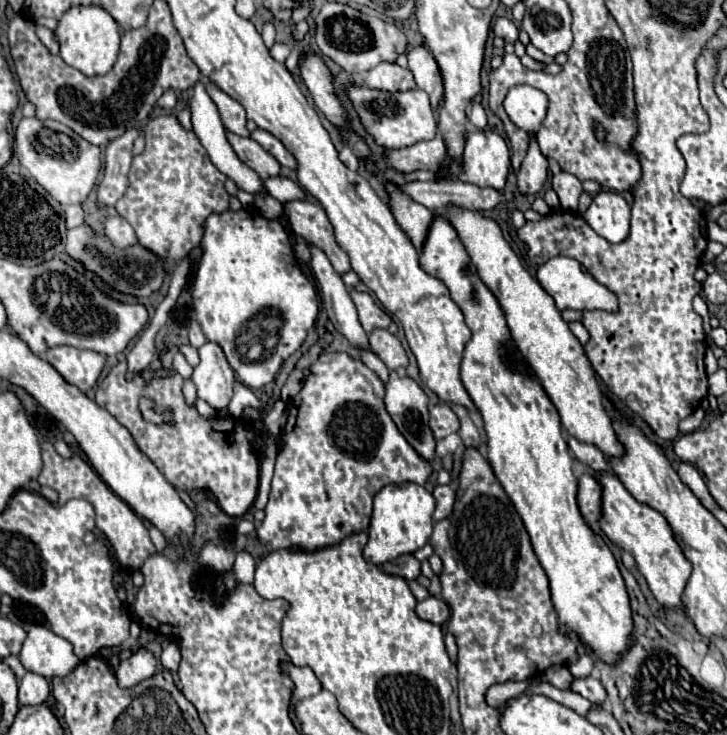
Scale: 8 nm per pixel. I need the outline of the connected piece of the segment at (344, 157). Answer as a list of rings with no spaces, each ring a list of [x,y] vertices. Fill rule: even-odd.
[[[343,146],[343,150],[339,152],[339,160],[341,160],[349,170],[357,172],[357,168],[359,168],[359,158],[351,152],[351,148],[349,148],[349,146]]]

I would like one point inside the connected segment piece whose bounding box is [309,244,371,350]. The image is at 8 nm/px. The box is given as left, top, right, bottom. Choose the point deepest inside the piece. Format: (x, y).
(341, 310)

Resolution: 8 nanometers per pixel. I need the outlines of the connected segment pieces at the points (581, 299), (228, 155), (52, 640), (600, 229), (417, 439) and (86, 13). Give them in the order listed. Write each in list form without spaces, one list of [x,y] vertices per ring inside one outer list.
[[[555,256],[537,270],[537,280],[543,286],[543,290],[555,300],[557,310],[605,310],[605,312],[617,312],[619,300],[617,294],[611,292],[607,286],[599,284],[583,264],[579,264],[573,258],[567,256]]]
[[[197,82],[197,84],[193,86],[193,96],[191,96],[191,100],[189,100],[189,110],[191,110],[193,132],[197,134],[199,142],[201,142],[203,148],[207,150],[211,162],[213,162],[227,178],[231,178],[231,180],[237,184],[237,188],[241,188],[241,190],[245,190],[245,192],[251,192],[251,194],[267,192],[265,186],[263,186],[263,180],[259,178],[259,174],[257,174],[255,170],[251,170],[245,162],[241,162],[241,160],[237,158],[235,150],[231,148],[231,144],[229,144],[227,136],[225,136],[225,126],[223,126],[223,122],[221,122],[221,118],[219,118],[219,110],[217,110],[215,102],[209,98],[209,94],[207,94],[207,90],[205,90],[205,84]]]
[[[47,626],[29,628],[19,660],[25,670],[41,674],[47,680],[55,676],[67,676],[79,664],[79,658],[73,654],[73,646]]]
[[[599,192],[591,206],[579,214],[605,240],[619,244],[629,236],[631,208],[619,192]]]
[[[397,372],[389,374],[389,382],[385,386],[387,394],[385,394],[385,406],[387,412],[391,414],[393,422],[397,424],[399,432],[405,436],[405,440],[413,446],[413,450],[425,460],[425,462],[433,462],[435,460],[435,438],[433,432],[429,428],[429,412],[427,412],[427,396],[425,392],[409,378],[399,378]]]
[[[75,6],[59,20],[55,30],[57,42],[61,46],[61,58],[85,76],[107,74],[119,54],[119,28],[117,22],[99,6]]]

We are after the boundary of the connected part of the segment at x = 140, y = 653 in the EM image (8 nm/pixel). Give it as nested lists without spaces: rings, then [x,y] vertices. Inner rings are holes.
[[[139,648],[129,658],[119,662],[117,680],[119,680],[119,686],[131,688],[131,686],[139,684],[141,680],[153,676],[155,672],[157,672],[157,658],[153,656],[151,650]]]

